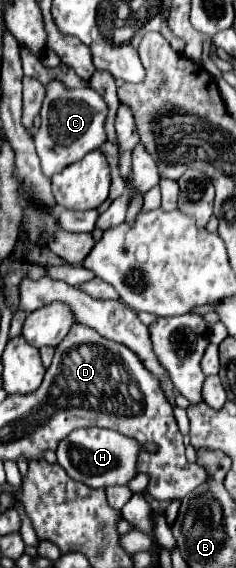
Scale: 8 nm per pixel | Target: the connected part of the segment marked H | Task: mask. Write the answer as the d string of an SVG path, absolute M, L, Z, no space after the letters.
M77 429L57 447L57 461L63 465L69 477L85 483L87 487L109 487L109 485L127 485L135 475L139 445L129 437L123 437L111 429Z

